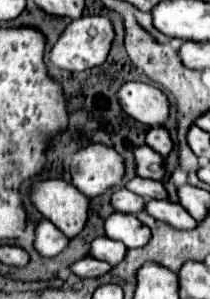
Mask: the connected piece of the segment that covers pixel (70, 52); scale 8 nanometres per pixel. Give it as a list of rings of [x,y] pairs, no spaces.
[[[81,17],[71,21],[71,25],[67,25],[67,29],[63,31],[63,35],[59,37],[59,41],[55,43],[55,47],[49,53],[49,61],[59,67],[59,69],[67,69],[67,71],[85,71],[97,65],[103,65],[111,43],[113,43],[115,31],[113,31],[113,23],[107,17]]]

